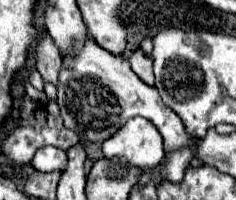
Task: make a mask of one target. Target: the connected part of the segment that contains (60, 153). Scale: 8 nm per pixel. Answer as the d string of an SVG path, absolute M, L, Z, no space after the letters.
M43 147L35 153L31 165L41 171L41 173L51 173L51 171L61 171L67 165L67 155L63 149L57 147Z

